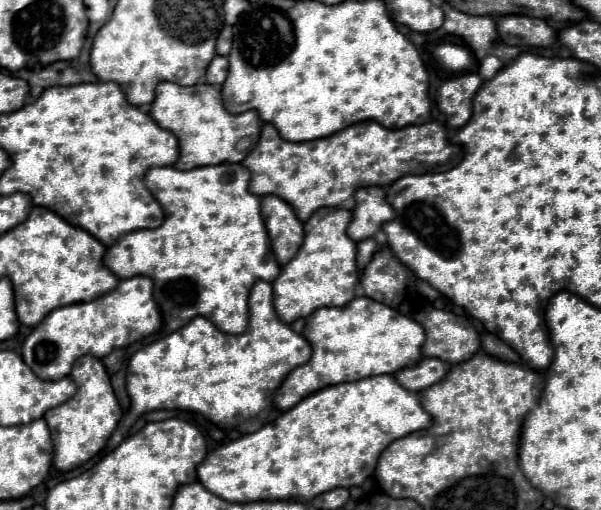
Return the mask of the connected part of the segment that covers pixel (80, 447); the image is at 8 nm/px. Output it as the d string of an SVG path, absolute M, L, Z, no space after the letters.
M84 355L84 359L78 359L74 363L70 377L76 383L74 397L46 411L44 415L54 441L54 465L60 471L70 471L94 457L106 445L122 417L122 409L110 385L110 377L100 359L96 359L94 355Z

